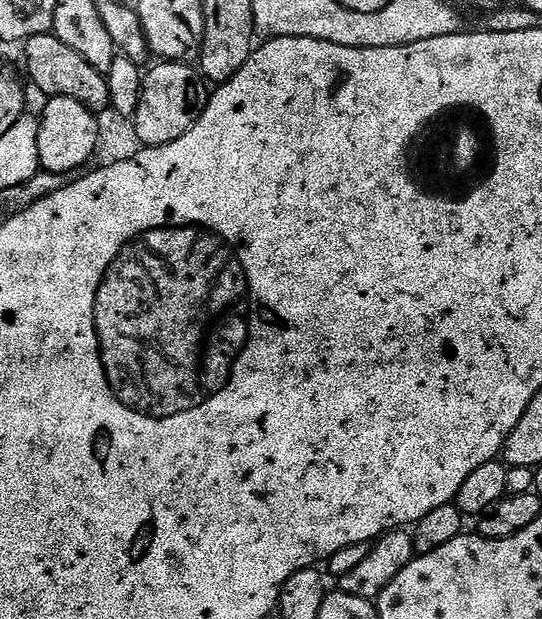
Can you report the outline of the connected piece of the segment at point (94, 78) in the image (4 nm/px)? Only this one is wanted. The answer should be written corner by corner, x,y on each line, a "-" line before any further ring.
55,34
33,36
26,39
26,46
26,77
29,79
30,85
32,87
35,85
43,93
43,96
77,100
81,104
88,106
92,112
100,112
99,110
103,109
106,111
110,107
109,84
105,75
97,72
97,68
91,67
78,52
73,52
73,48
68,48
66,44
61,44
61,40
57,40

